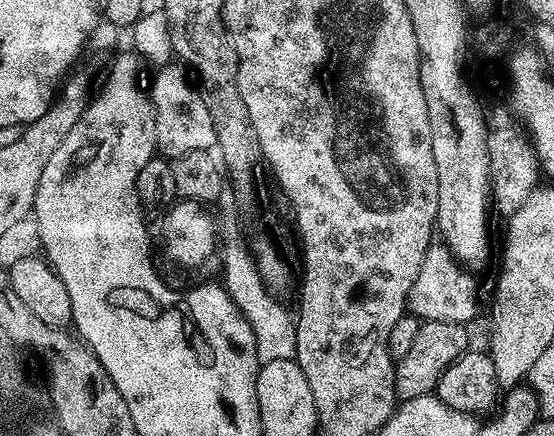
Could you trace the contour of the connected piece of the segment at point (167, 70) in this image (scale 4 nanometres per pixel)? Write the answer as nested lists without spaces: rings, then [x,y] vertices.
[[[171,63],[161,65],[155,71],[150,96],[156,106],[156,147],[159,156],[175,159],[190,151],[202,151],[202,147],[215,145],[216,121],[210,119],[210,107],[206,107],[203,92],[194,84],[189,66]]]

